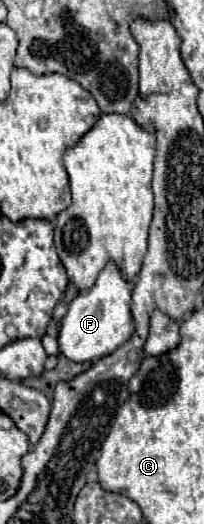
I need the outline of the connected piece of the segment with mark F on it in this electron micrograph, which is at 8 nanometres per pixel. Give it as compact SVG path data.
M108 263L100 271L92 289L80 293L68 305L68 313L62 317L60 331L58 331L60 353L70 361L84 363L84 361L110 355L124 341L128 341L128 337L134 333L134 321L130 315L130 293L132 293L132 283L122 279L114 263Z

